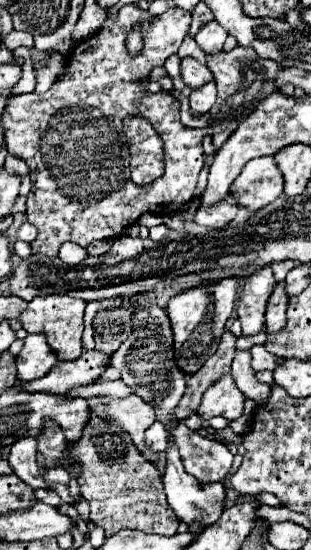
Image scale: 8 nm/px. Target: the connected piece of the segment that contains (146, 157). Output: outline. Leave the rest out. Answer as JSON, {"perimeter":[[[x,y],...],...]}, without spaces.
{"perimeter":[[[129,115],[129,119],[125,119],[123,133],[127,137],[131,155],[131,181],[137,185],[149,185],[161,177],[165,169],[163,139],[147,119],[141,119],[137,115]]]}

